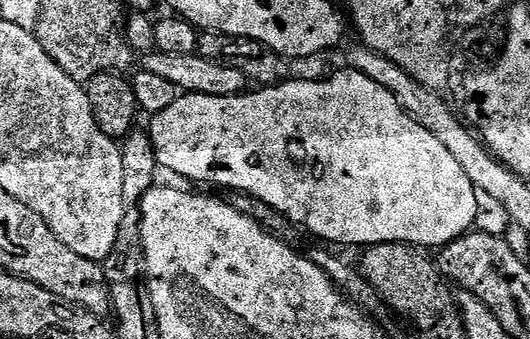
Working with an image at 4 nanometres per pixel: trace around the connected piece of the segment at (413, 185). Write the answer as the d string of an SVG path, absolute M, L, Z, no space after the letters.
M343 69L333 79L297 79L292 77L287 82L275 85L264 85L255 91L249 90L243 95L230 97L210 97L209 95L194 95L184 93L177 98L168 109L151 116L150 134L156 162L161 168L173 171L184 179L193 179L196 183L213 183L216 187L229 187L232 193L243 193L260 199L270 205L280 215L285 215L297 228L309 231L320 239L325 239L325 244L353 243L359 249L367 248L374 243L406 243L417 249L440 249L453 240L463 237L475 225L478 215L479 194L470 177L463 172L451 152L443 146L442 141L434 133L424 129L414 117L408 115L402 105L398 105L397 98L390 90L378 85L364 73L351 69Z

